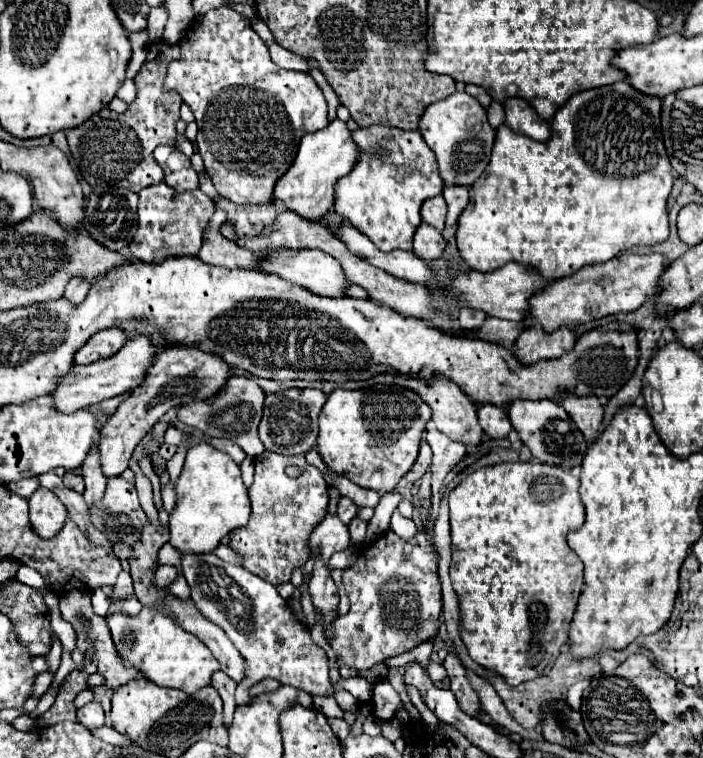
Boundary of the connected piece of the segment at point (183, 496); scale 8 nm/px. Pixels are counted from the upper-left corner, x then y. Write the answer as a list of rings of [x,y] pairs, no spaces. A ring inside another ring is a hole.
[[[200,443],[188,449],[184,469],[180,473],[178,483],[174,485],[174,491],[176,491],[178,501],[174,505],[174,513],[170,513],[168,527],[170,527],[170,545],[178,553],[210,553],[218,547],[224,535],[228,535],[230,531],[238,527],[244,527],[250,519],[250,499],[248,499],[248,491],[240,477],[240,467],[230,459],[230,455],[206,443]]]

